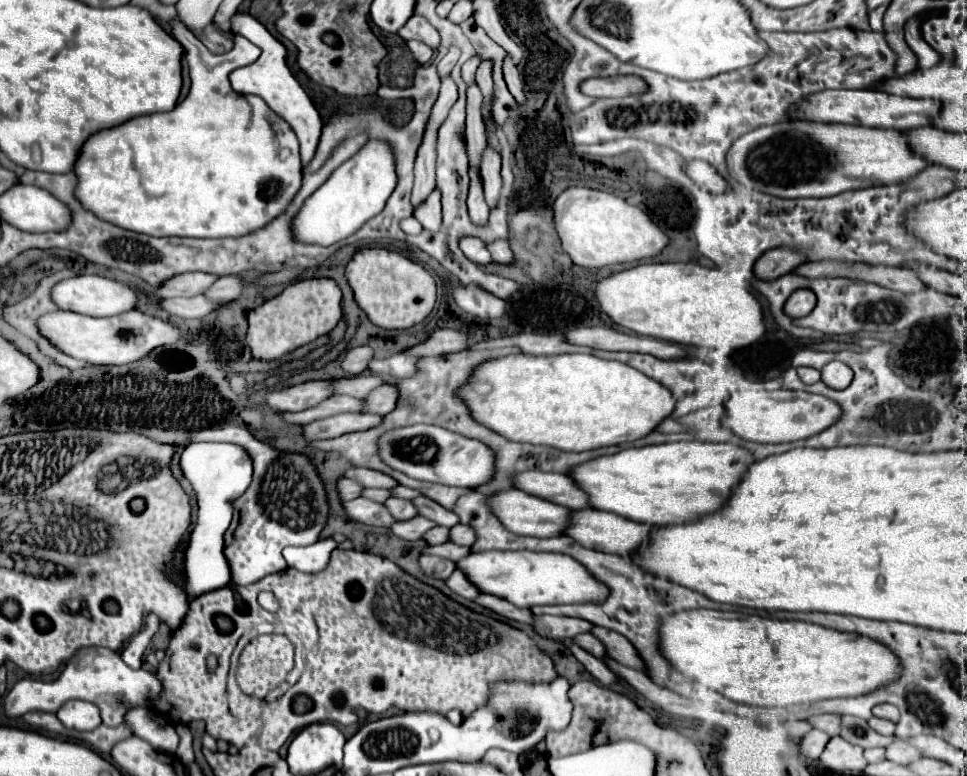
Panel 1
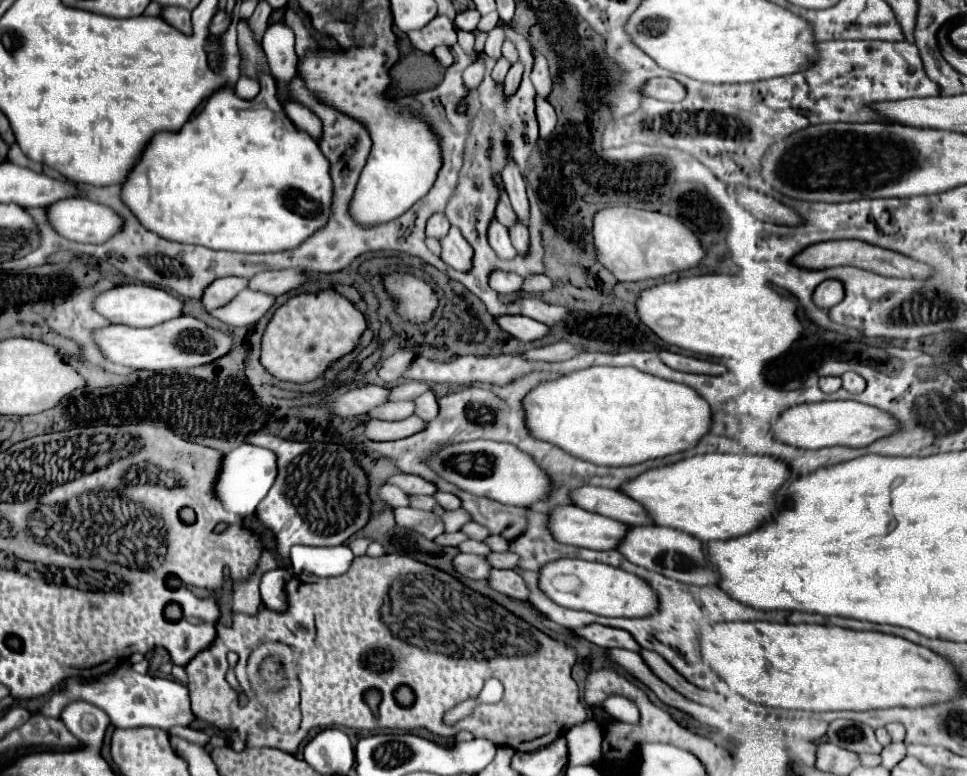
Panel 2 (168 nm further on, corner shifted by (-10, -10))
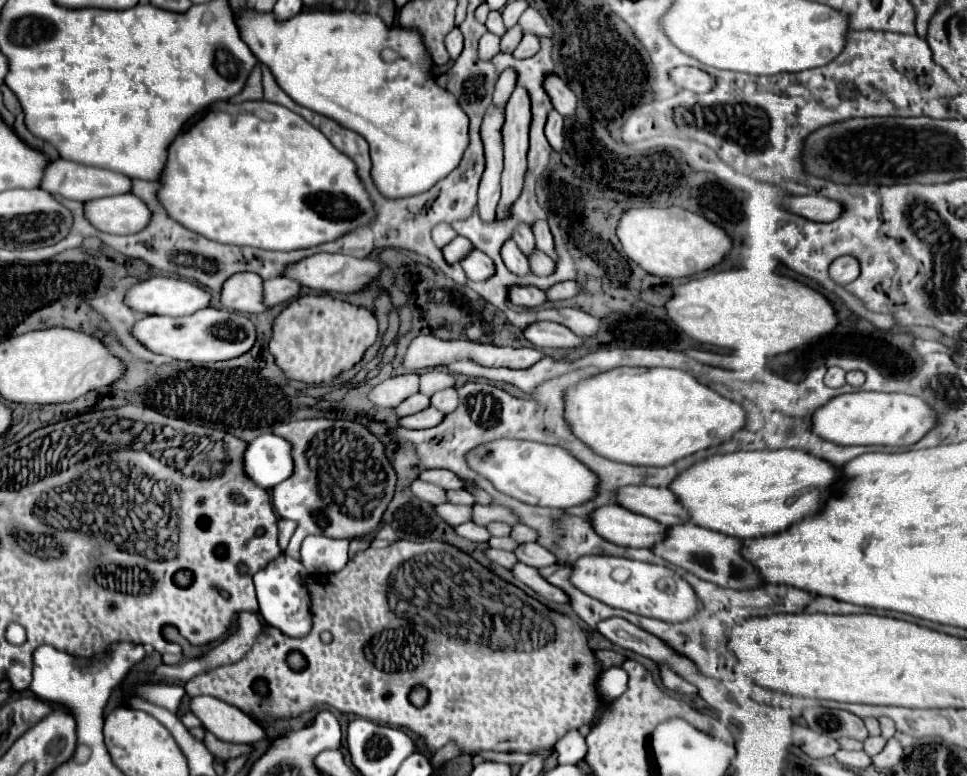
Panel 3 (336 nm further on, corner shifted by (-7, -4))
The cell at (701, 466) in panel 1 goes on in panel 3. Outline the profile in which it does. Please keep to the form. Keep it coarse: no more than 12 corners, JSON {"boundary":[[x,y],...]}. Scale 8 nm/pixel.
{"boundary":[[801,450],[713,454],[667,486],[747,538],[817,512],[839,470]]}

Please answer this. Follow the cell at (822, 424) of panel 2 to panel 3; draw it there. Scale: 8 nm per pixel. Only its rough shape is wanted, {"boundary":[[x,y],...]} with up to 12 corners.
{"boundary":[[853,392],[807,424],[841,446],[909,446],[933,426],[917,396]]}

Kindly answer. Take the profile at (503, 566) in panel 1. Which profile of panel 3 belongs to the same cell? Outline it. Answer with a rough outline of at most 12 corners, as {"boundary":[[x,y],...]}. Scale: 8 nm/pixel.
{"boundary":[[581,556],[571,584],[611,608],[665,622],[697,610],[665,566]]}

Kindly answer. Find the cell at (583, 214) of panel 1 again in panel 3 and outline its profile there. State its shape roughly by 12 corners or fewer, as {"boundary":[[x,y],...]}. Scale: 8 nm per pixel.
{"boundary":[[677,206],[629,208],[615,230],[653,276],[713,268],[731,250]]}

